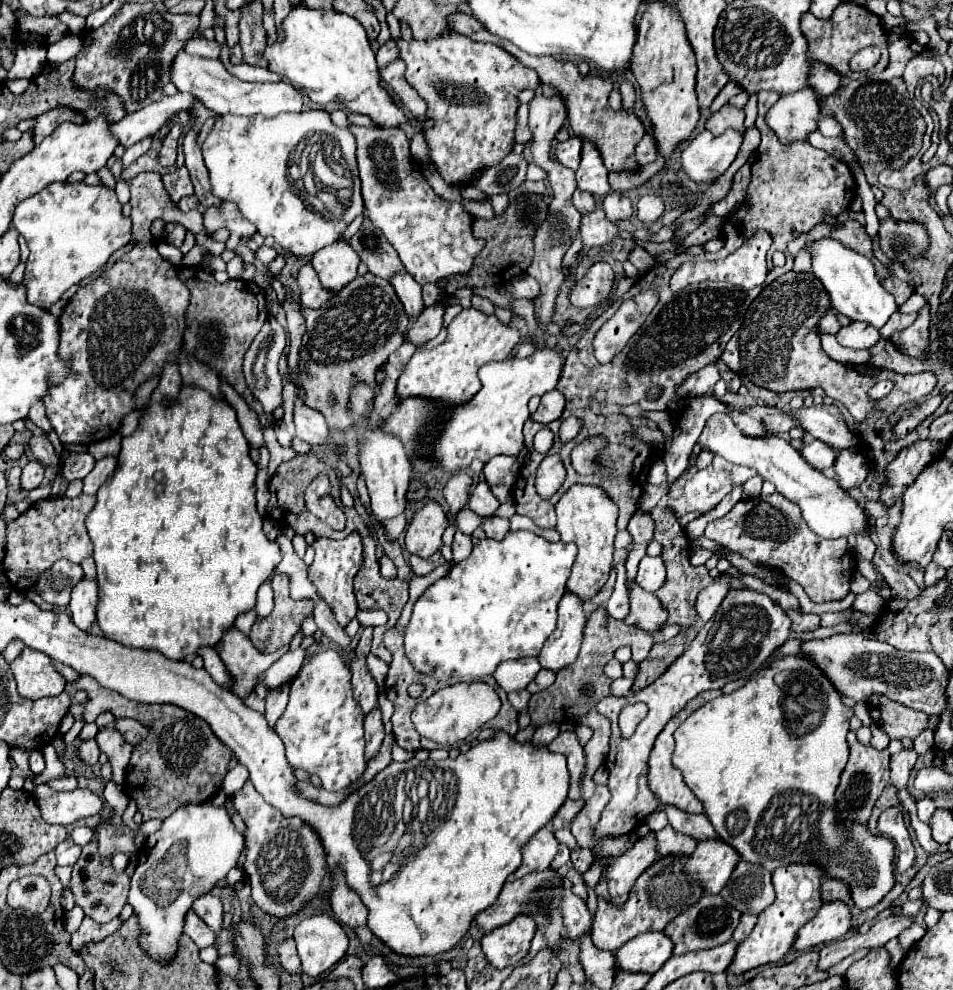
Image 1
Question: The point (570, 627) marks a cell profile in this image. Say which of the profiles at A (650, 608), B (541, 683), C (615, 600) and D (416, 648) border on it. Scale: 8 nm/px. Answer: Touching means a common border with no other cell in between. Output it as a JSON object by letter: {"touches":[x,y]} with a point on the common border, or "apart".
{"A":"apart","B":{"touches":[549,669]},"C":"apart","D":{"touches":[555,626]}}

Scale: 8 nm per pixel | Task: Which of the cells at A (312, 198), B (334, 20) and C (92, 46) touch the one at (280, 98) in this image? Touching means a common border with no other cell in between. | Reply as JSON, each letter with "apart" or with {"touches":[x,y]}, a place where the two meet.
{"A":{"touches":[242,115]},"B":{"touches":[293,86]},"C":{"touches":[173,62]}}

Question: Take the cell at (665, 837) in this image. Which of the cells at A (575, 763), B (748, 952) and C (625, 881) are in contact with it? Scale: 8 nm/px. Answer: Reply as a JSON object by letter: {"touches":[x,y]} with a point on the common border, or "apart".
{"A":"apart","B":"apart","C":{"touches":[656,845]}}

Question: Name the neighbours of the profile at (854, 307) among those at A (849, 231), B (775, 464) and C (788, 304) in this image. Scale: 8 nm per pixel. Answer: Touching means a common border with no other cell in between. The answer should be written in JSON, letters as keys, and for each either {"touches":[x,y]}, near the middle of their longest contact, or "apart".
{"A":{"touches":[858,253]},"B":"apart","C":{"touches":[822,286]}}

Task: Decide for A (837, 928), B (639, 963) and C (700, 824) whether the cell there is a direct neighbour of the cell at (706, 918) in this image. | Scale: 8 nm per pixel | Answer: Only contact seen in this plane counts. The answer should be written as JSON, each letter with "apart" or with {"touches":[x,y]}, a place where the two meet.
{"A":"apart","B":{"touches":[671,939]},"C":"apart"}

